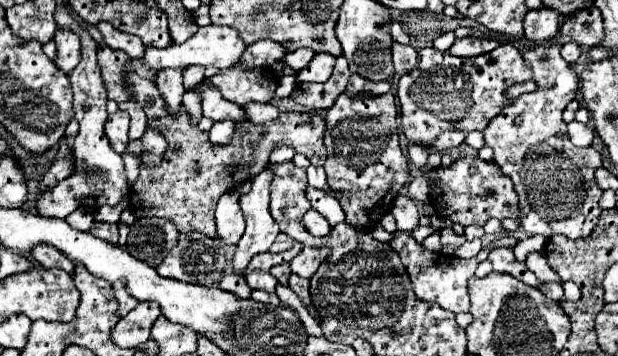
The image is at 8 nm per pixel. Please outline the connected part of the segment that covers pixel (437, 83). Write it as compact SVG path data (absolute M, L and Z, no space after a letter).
M510 43L470 59L426 47L418 53L416 69L402 75L398 81L404 135L412 143L424 143L438 151L458 147L470 131L484 131L500 109L510 105L504 97L508 87L528 79L532 79L532 69Z

